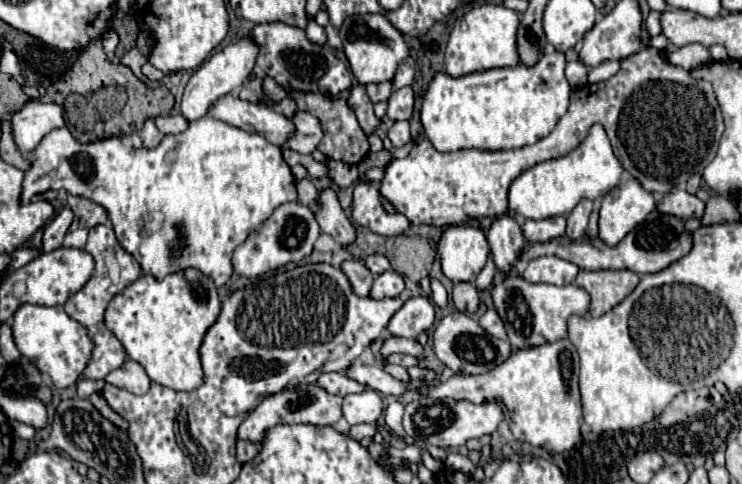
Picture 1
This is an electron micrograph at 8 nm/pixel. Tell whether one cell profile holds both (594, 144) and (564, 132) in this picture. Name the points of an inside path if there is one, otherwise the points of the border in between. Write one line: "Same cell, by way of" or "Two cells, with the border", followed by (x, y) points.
Two cells, with the border (539, 163), (565, 156), (586, 139), (588, 130), (595, 123), (600, 123), (606, 129), (613, 151), (625, 170)

